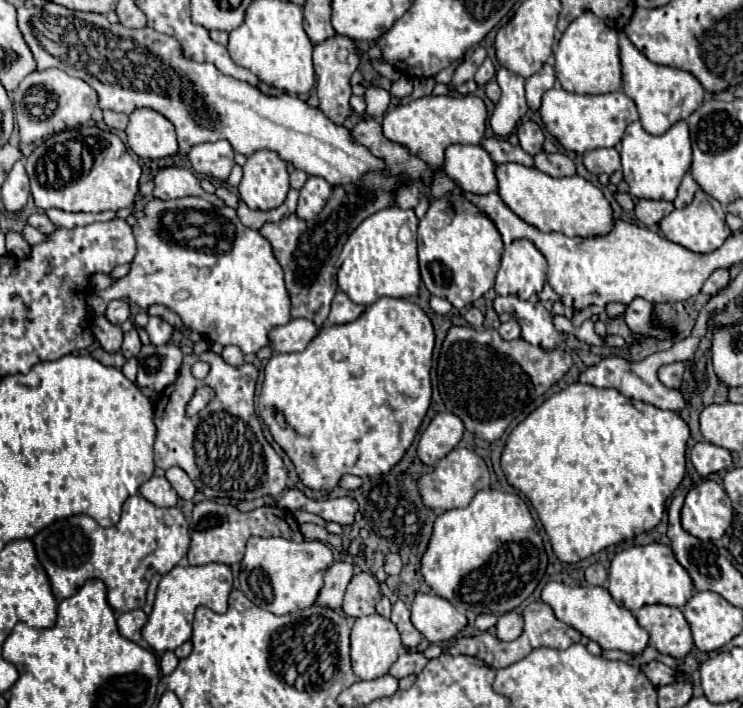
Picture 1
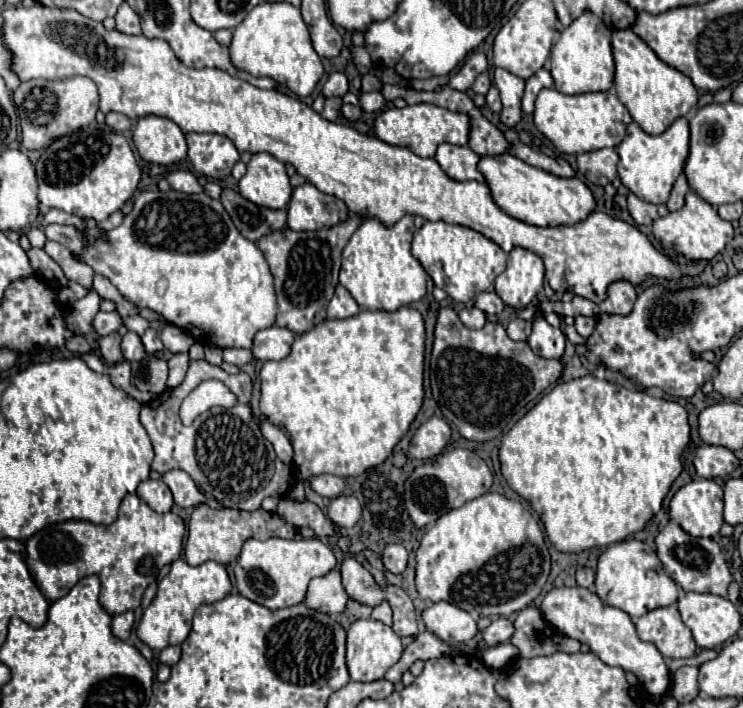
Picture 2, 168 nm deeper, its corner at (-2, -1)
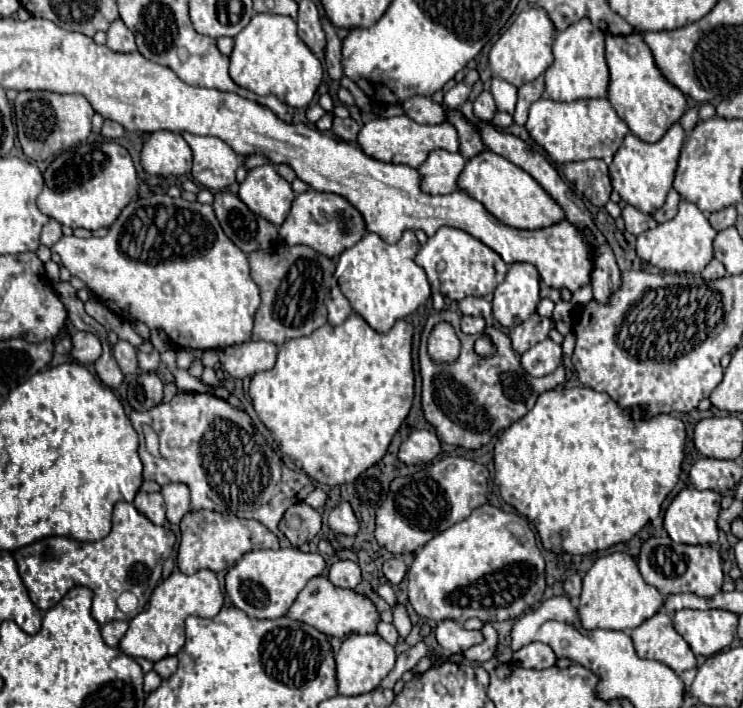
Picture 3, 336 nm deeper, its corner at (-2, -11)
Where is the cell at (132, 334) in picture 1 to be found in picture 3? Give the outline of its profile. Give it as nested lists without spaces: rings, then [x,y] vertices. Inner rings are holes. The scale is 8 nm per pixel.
[[[119,341],[113,347],[113,355],[115,355],[115,359],[117,359],[117,363],[125,375],[135,373],[139,369],[137,367],[137,349],[129,341]]]

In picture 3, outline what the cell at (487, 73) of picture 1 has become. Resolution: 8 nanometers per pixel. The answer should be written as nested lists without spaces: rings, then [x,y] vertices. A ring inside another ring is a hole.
[[[483,91],[475,103],[473,103],[473,115],[477,119],[485,119],[485,121],[491,121],[493,115],[495,115],[495,101],[493,101],[493,95],[489,91]]]

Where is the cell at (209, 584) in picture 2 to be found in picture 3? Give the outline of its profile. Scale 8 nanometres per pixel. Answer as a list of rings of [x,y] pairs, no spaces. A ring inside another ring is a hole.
[[[201,569],[193,575],[175,571],[153,589],[147,609],[129,621],[129,629],[119,641],[119,649],[129,657],[135,659],[143,657],[153,663],[161,661],[163,657],[177,655],[185,643],[185,619],[189,615],[215,617],[221,605],[223,605],[223,593],[213,571]]]

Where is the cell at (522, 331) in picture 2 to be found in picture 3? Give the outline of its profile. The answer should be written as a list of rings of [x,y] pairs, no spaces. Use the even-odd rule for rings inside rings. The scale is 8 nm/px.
[[[533,313],[529,319],[519,323],[511,329],[511,341],[517,353],[525,353],[529,347],[533,347],[539,341],[545,341],[549,337],[553,319],[541,317],[539,313]]]

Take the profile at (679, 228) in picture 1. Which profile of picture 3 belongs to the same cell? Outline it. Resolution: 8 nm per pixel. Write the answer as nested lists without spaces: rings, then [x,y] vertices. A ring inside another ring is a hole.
[[[689,201],[679,203],[679,213],[665,223],[659,223],[655,229],[649,229],[637,235],[635,251],[643,261],[673,273],[701,273],[703,267],[713,259],[711,243],[717,231],[707,223],[707,217]]]

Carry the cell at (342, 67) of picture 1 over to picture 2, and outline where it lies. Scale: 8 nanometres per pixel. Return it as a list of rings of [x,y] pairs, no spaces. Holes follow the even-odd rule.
[[[327,97],[321,117],[327,121],[337,121],[337,117],[341,115],[341,105],[343,105],[341,97]]]

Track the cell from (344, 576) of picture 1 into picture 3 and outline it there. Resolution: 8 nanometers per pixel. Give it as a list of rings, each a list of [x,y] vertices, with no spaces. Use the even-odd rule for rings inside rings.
[[[325,573],[309,579],[309,583],[303,587],[303,591],[297,595],[295,603],[287,611],[287,617],[303,621],[315,627],[317,631],[325,633],[327,637],[337,637],[337,639],[345,639],[347,635],[353,633],[375,633],[379,623],[379,611],[367,595],[361,595],[353,589],[335,587]]]

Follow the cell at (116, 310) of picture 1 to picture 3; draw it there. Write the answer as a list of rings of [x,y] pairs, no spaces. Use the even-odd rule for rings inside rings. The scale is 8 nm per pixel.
[[[75,331],[71,337],[71,343],[73,343],[73,349],[69,351],[69,355],[81,365],[95,363],[95,359],[99,359],[101,355],[101,343],[93,333]]]

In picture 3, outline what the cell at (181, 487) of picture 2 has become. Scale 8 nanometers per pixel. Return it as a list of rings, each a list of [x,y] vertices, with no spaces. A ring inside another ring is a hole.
[[[169,483],[161,489],[167,507],[167,521],[179,523],[183,515],[189,511],[189,491],[183,483]]]

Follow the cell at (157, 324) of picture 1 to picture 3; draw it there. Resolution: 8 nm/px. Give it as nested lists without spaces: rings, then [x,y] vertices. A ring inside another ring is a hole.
[[[143,351],[137,353],[137,361],[139,361],[139,369],[143,369],[143,371],[157,371],[157,367],[161,363],[157,353],[143,353]]]

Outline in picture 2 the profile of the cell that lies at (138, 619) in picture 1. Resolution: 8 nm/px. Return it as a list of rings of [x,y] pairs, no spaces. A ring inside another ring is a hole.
[[[127,611],[127,613],[121,613],[121,615],[113,617],[113,633],[115,633],[115,637],[127,641],[133,629],[135,629],[135,615],[133,615],[133,611]]]

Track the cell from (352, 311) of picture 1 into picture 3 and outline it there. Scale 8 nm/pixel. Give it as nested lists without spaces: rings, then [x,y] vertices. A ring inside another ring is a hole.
[[[333,287],[331,289],[331,295],[329,295],[329,301],[327,301],[327,311],[329,311],[329,323],[343,323],[349,315],[351,315],[351,305],[349,301],[345,299],[345,295],[339,291],[339,287]]]

